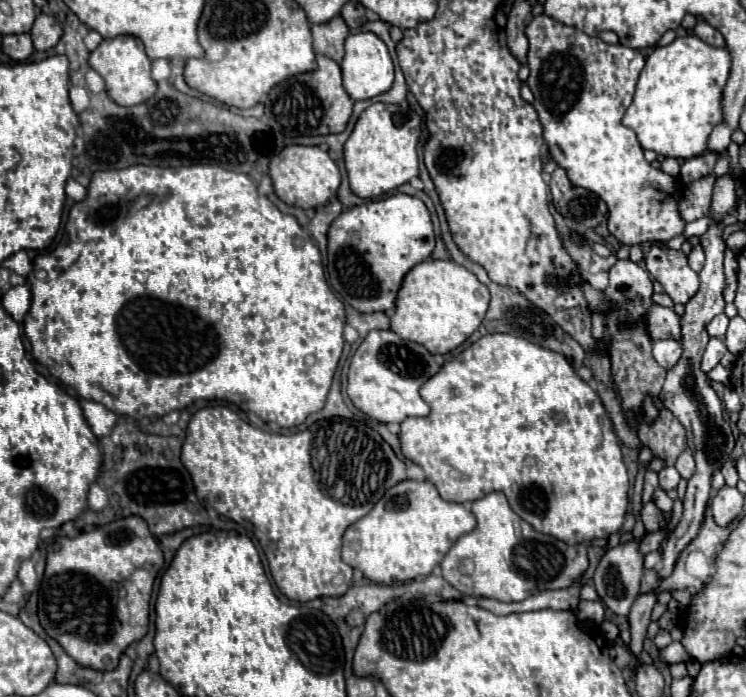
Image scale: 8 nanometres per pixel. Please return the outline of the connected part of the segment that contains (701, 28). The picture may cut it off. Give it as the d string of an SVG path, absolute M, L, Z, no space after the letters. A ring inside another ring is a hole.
M700 21L700 23L694 27L694 35L700 37L702 41L706 41L706 43L712 45L712 47L724 47L724 37L722 37L714 27L710 27L706 21Z

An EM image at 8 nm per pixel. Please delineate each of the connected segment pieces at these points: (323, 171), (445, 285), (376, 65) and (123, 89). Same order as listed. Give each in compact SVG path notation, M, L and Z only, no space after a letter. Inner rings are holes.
M288 145L278 155L270 159L268 175L272 179L276 195L288 203L302 209L324 205L332 193L336 193L340 185L340 171L336 163L330 159L326 151L320 147L304 147L304 145Z
M426 259L406 277L398 289L396 311L390 317L390 329L402 339L424 345L430 353L450 353L470 333L478 329L488 309L488 289L462 265L452 259Z
M352 33L346 39L346 55L340 63L342 67L342 85L352 101L372 99L392 87L394 65L384 41L374 33Z
M118 35L114 39L104 39L98 49L90 53L88 59L90 67L102 75L106 81L108 95L124 107L138 105L142 101L148 101L156 93L156 81L150 75L150 59L144 51L144 45L132 37L132 35Z

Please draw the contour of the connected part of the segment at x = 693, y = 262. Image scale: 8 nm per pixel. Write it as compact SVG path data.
M696 245L696 247L692 249L692 253L688 255L688 263L690 263L690 267L692 267L696 273L702 269L702 265L704 265L704 251L702 251L700 245Z

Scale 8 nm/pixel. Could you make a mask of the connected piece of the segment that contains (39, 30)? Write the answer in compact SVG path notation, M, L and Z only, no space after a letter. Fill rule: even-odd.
M40 13L30 29L30 35L34 41L34 49L48 51L62 39L62 27L58 25L56 19Z

